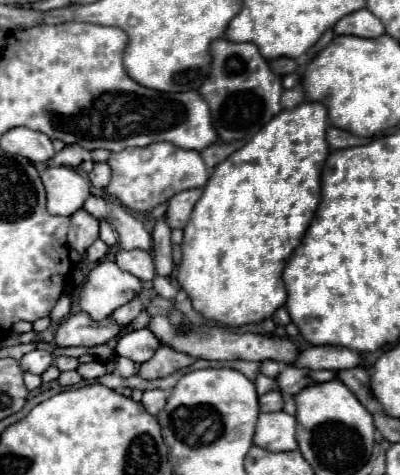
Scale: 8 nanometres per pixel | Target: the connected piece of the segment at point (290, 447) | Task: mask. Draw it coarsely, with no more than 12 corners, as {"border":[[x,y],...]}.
{"border":[[259,413],[253,445],[295,451],[295,417]]}

